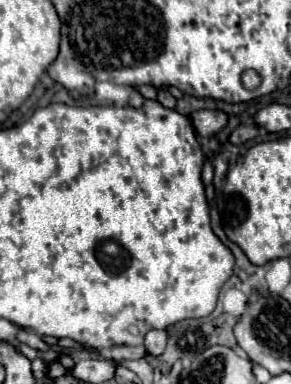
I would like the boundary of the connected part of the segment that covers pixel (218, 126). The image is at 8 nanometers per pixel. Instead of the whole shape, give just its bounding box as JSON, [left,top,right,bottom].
[193,111,227,137]

